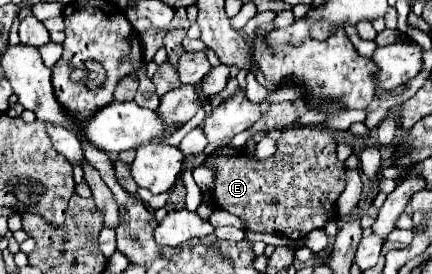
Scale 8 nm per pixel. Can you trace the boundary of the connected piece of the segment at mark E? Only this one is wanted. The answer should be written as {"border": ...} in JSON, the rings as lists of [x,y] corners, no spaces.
{"border":[[[288,126],[288,128],[284,128],[284,130],[282,130],[282,136],[280,136],[280,140],[278,140],[278,150],[276,150],[276,154],[270,156],[270,158],[266,158],[266,160],[260,160],[260,162],[258,162],[258,160],[252,160],[252,158],[246,156],[246,154],[244,154],[244,156],[210,156],[210,158],[206,158],[204,164],[216,172],[212,196],[214,196],[218,208],[228,210],[230,214],[238,216],[238,218],[246,224],[246,230],[252,230],[252,232],[280,232],[280,234],[286,234],[286,236],[288,236],[290,240],[294,240],[294,242],[306,238],[314,228],[324,228],[324,226],[326,226],[326,222],[332,218],[332,214],[336,214],[336,198],[342,194],[344,184],[346,184],[346,182],[344,182],[344,164],[338,162],[338,158],[336,158],[336,132],[332,132],[332,130],[322,130],[322,128],[318,128],[318,126],[304,126],[304,128],[300,128],[300,126]]]}

